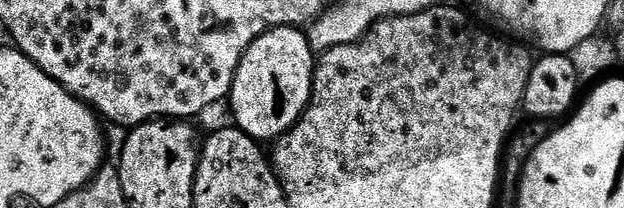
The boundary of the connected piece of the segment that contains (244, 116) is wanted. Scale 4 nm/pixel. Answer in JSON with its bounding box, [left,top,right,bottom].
[231,26,313,142]

